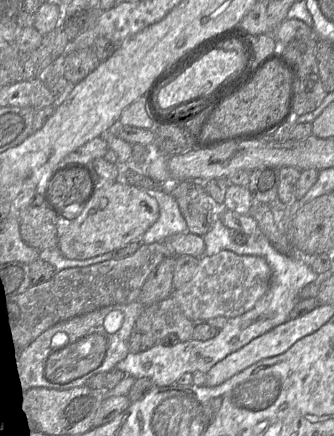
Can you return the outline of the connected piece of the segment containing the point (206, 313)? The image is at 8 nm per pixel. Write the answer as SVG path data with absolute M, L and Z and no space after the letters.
M222 251L213 256L202 256L192 279L171 297L181 312L195 323L218 316L233 318L251 310L269 291L272 270L261 256L238 255Z

